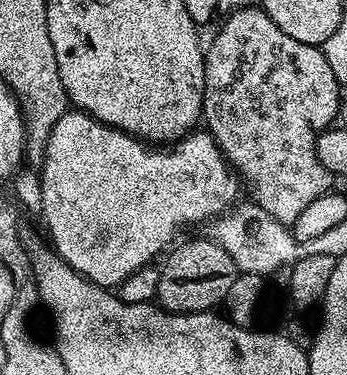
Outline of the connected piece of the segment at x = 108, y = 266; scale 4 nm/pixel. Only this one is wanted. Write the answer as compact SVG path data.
M69 110L58 118L58 122L50 130L47 142L44 143L44 163L39 165L38 175L40 178L40 189L42 190L42 221L48 227L52 235L51 247L60 259L67 262L78 274L82 274L90 282L94 282L100 288L115 289L123 284L128 276L134 275L136 271L151 265L155 256L163 257L177 243L176 235L188 224L196 224L200 220L211 221L217 216L224 215L229 208L237 203L240 188L242 192L242 181L232 171L224 155L220 153L219 146L207 130L193 130L187 136L175 141L171 146L153 146L151 143L137 140L129 132L122 132L118 128L112 128L108 124L99 124L93 116L88 116L79 110Z

